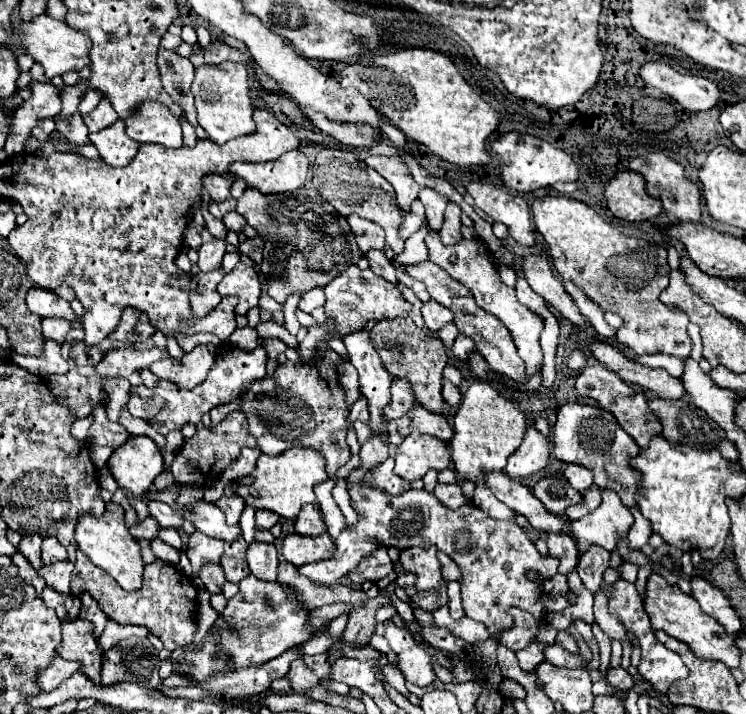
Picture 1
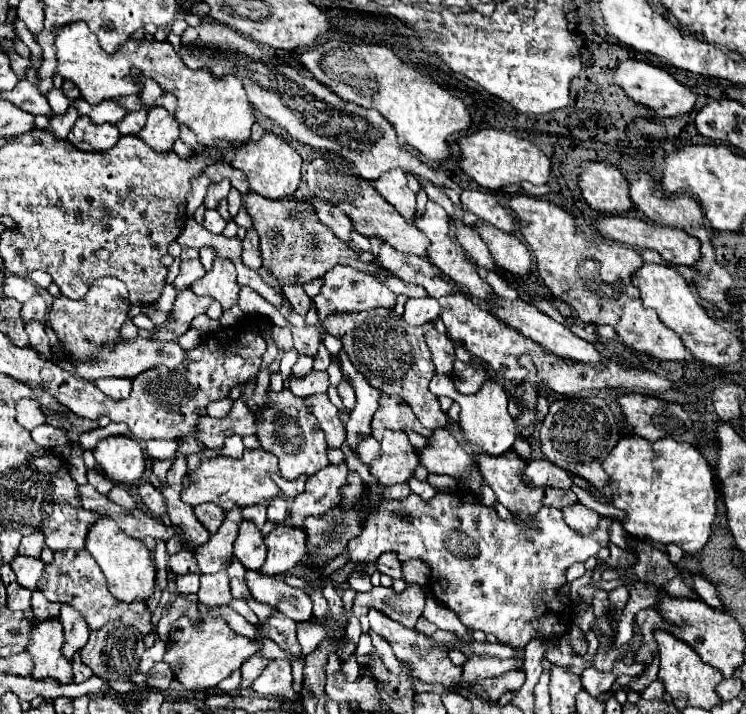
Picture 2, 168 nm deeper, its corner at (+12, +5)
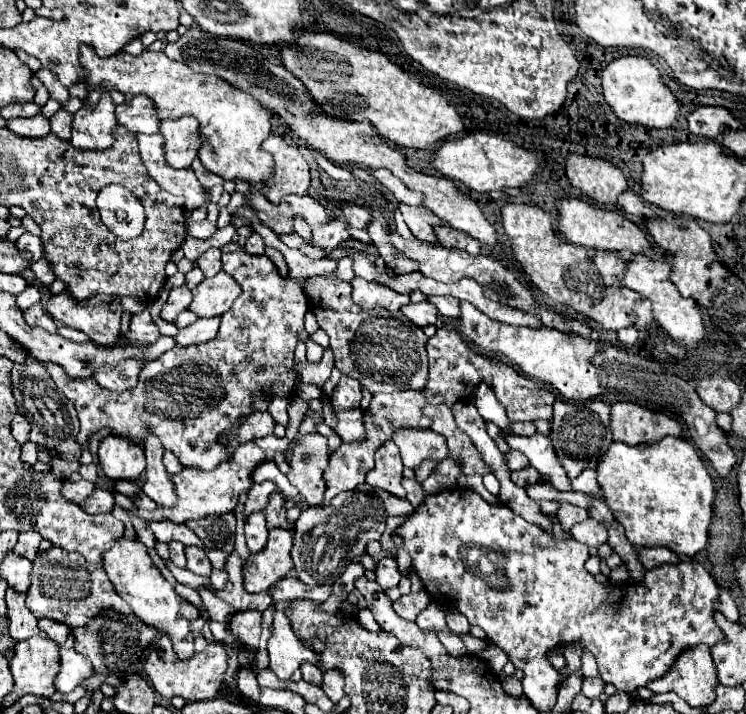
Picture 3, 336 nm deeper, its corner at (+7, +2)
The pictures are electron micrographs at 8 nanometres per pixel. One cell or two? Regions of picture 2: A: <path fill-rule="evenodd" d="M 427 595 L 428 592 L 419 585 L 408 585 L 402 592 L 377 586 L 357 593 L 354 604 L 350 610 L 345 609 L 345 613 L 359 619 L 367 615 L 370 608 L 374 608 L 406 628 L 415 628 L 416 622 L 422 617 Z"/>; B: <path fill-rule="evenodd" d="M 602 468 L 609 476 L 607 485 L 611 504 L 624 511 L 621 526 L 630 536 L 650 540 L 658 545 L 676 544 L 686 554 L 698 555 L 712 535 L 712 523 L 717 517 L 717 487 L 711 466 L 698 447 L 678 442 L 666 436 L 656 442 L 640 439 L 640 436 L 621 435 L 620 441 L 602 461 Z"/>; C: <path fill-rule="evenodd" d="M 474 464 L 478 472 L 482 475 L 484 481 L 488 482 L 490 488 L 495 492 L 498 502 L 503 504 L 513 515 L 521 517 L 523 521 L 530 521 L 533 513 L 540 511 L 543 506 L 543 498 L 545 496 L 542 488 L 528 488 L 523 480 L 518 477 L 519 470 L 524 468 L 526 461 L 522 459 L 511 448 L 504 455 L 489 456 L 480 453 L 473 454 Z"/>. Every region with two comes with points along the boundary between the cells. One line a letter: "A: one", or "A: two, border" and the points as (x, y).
A: one
B: one
C: one

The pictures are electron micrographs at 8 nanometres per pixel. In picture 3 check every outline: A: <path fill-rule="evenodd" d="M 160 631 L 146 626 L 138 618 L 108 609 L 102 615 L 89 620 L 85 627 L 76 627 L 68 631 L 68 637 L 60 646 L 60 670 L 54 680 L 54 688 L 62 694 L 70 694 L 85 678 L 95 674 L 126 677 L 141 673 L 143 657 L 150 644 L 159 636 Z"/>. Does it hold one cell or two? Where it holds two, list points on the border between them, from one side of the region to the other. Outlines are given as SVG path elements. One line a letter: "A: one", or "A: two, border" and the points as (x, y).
A: two, border (71, 629), (74, 648), (90, 662), (94, 672)

